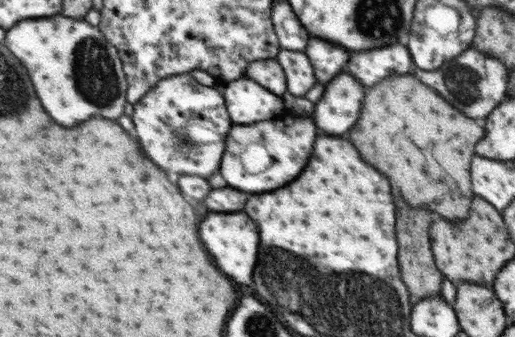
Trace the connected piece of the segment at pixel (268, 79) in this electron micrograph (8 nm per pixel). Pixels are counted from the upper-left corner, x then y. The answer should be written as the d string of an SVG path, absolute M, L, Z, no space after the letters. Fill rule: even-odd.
M276 58L251 62L246 77L260 83L275 95L283 95L287 91L284 67L277 63Z

